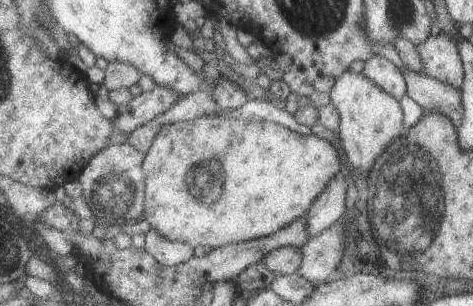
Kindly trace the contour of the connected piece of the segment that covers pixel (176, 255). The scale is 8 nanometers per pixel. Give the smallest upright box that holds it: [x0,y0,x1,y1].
[146,228,196,266]

